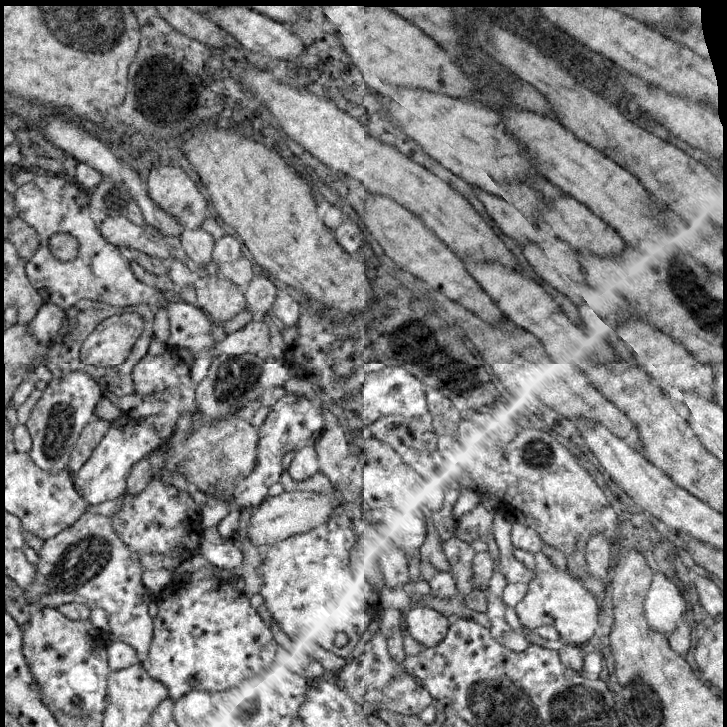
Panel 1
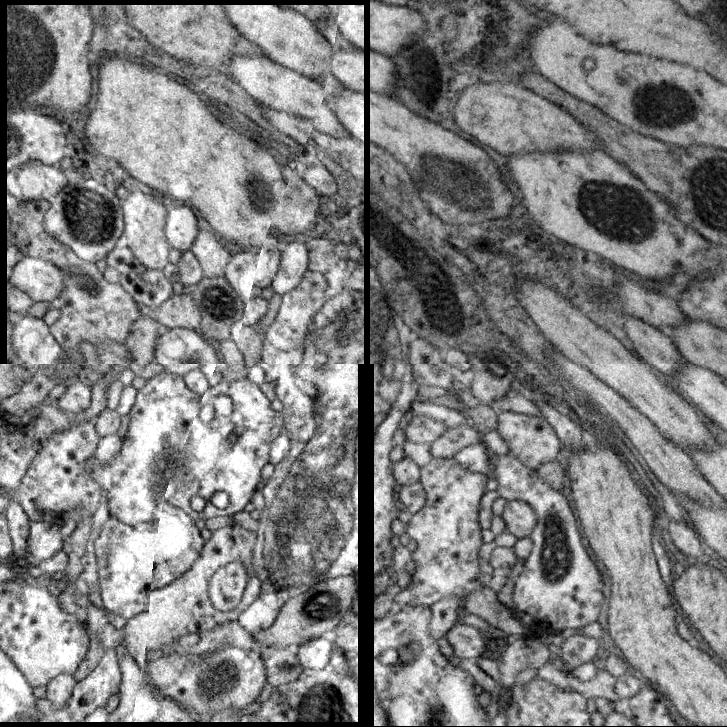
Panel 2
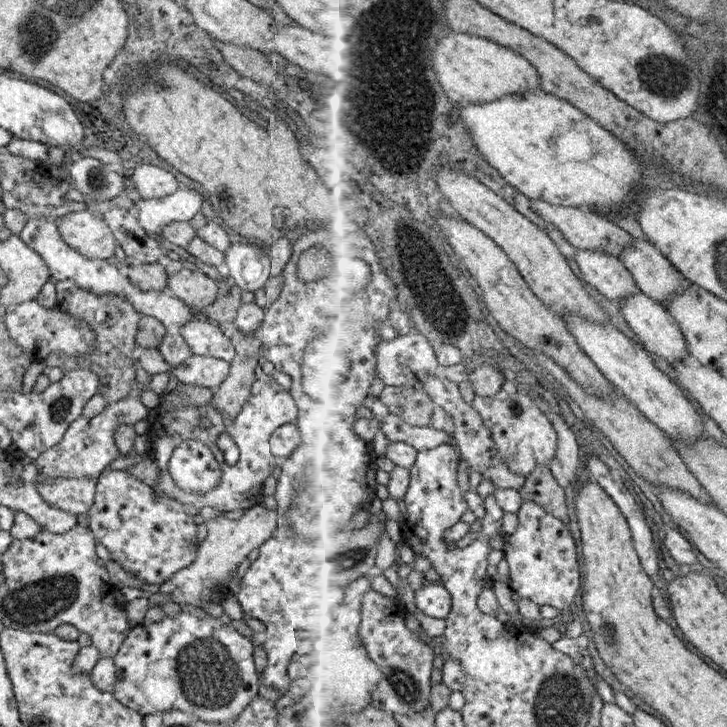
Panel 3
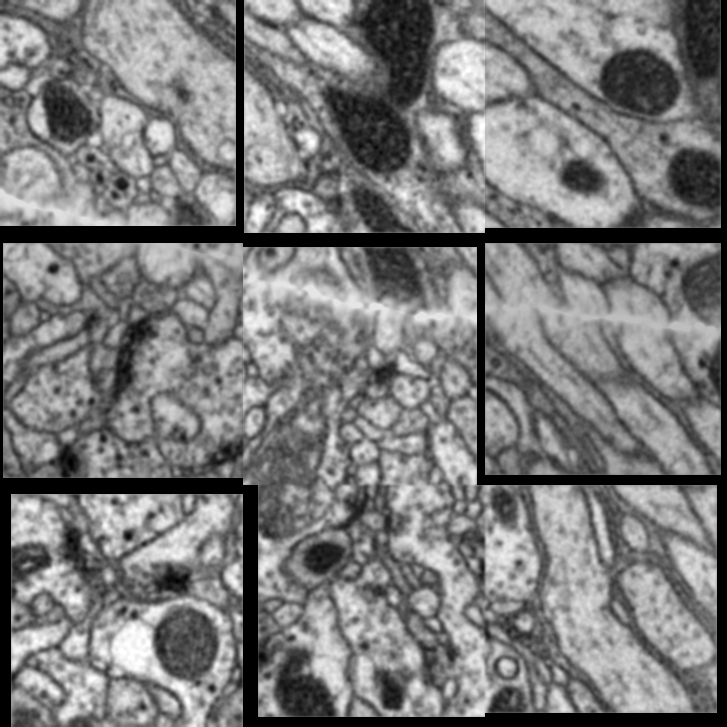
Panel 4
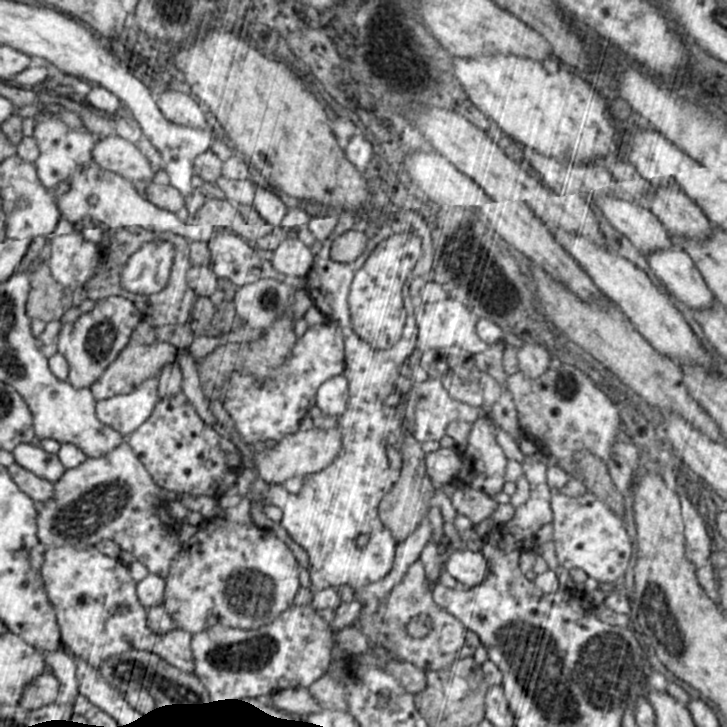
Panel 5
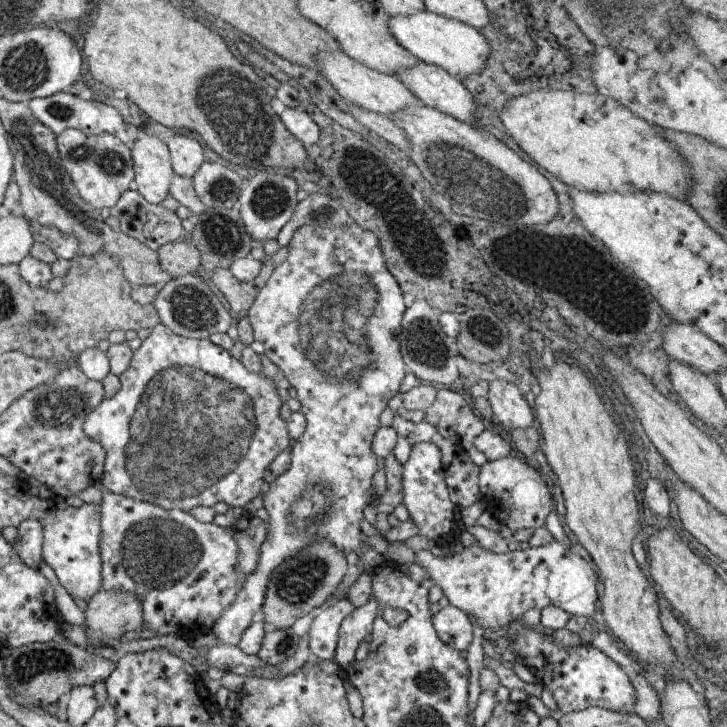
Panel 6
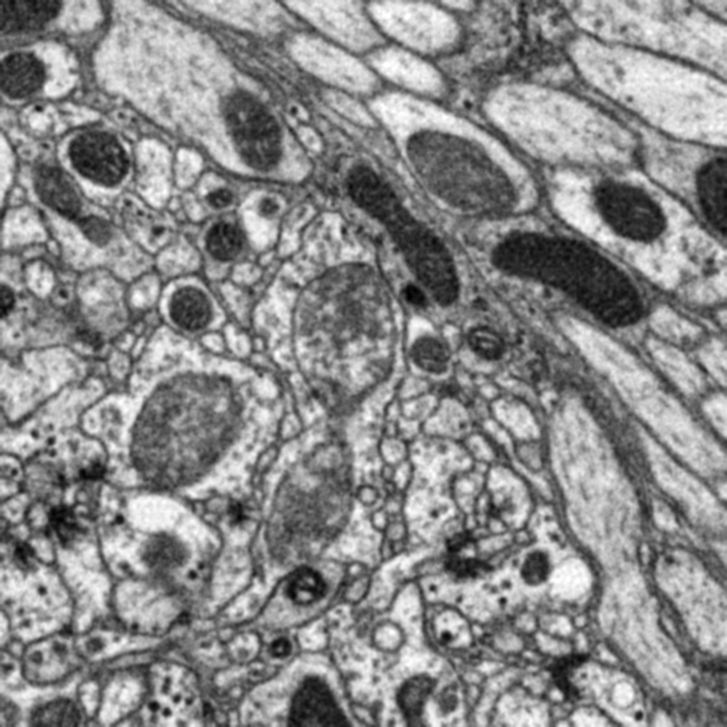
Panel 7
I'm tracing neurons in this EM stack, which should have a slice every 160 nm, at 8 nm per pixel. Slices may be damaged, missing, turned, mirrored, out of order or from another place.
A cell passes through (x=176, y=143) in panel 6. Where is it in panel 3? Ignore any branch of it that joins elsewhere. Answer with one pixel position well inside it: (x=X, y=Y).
(x=183, y=205)

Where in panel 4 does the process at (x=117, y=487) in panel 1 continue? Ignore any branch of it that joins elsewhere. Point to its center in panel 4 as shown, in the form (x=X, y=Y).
(x=36, y=448)

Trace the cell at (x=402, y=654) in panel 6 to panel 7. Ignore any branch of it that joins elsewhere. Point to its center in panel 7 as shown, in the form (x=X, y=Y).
(x=419, y=700)

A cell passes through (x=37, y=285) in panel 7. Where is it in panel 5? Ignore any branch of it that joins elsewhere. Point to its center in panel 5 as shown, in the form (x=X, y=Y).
(x=74, y=259)

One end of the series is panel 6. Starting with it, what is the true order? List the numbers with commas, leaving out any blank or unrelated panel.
6, 7, 2, 4, 3, 5, 1

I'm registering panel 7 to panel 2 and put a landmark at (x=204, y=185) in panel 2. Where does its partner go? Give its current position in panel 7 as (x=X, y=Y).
(x=213, y=134)

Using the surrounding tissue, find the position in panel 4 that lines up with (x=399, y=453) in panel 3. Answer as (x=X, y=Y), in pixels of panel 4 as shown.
(x=368, y=462)

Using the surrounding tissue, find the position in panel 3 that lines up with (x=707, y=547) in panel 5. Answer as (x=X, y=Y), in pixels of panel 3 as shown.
(x=664, y=575)

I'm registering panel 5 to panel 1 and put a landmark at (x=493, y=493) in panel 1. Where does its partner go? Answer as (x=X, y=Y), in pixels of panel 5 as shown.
(x=527, y=436)

